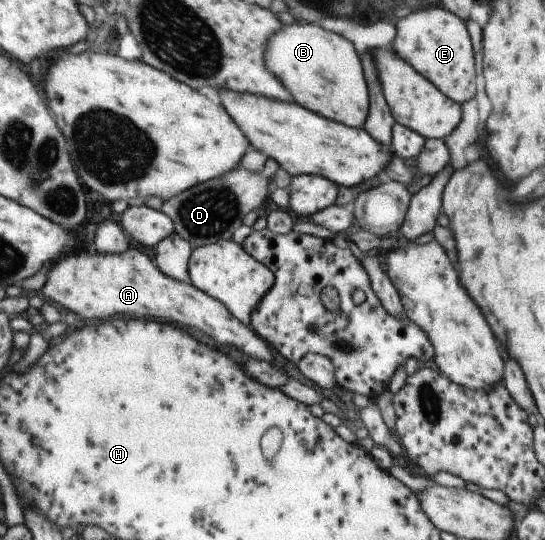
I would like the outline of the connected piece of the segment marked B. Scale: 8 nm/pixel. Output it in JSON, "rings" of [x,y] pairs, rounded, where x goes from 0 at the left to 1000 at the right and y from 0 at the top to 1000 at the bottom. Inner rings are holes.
{"rings":[[[561,39],[539,41],[539,44],[519,46],[514,56],[499,59],[492,67],[488,89],[484,89],[484,126],[506,141],[506,148],[532,170],[539,191],[569,207],[593,215],[602,222],[631,230],[631,233],[659,239],[672,211],[675,211],[677,185],[673,154],[666,143],[666,126],[661,119],[659,100],[651,94],[640,74],[606,56]]]}

